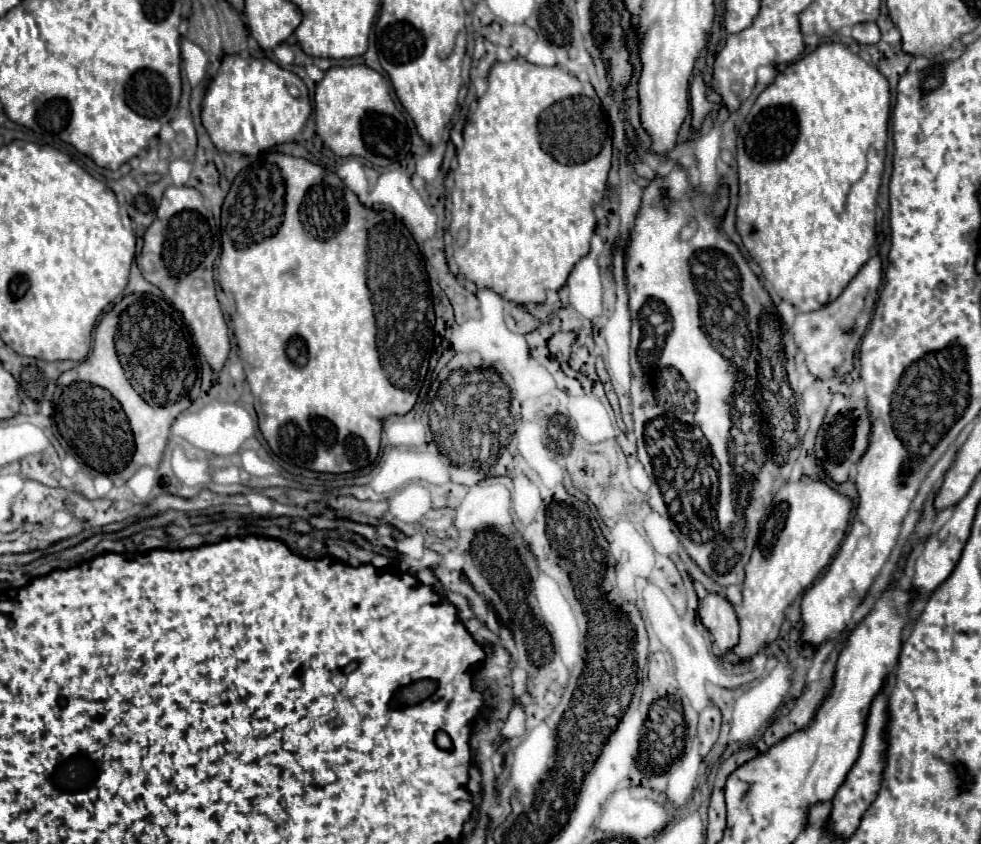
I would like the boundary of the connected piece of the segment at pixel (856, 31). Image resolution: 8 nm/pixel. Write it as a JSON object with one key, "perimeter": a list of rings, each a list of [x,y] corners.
{"perimeter":[[[863,22],[863,24],[855,24],[851,28],[851,36],[863,44],[863,46],[869,46],[869,44],[877,44],[879,42],[879,28],[875,22]]]}

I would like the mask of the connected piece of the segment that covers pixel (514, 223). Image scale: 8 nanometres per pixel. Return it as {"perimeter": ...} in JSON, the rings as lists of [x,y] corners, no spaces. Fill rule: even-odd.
{"perimeter":[[[511,60],[511,62],[495,62],[489,72],[489,88],[479,98],[479,106],[473,112],[473,116],[467,120],[463,130],[463,150],[457,154],[457,166],[459,170],[453,172],[455,178],[455,190],[451,194],[453,210],[451,210],[451,222],[459,218],[459,234],[453,236],[453,256],[459,266],[459,272],[471,280],[477,288],[489,288],[497,292],[501,298],[527,306],[527,304],[543,304],[547,300],[549,290],[559,290],[567,282],[567,274],[571,272],[571,266],[579,262],[582,256],[586,256],[590,250],[591,236],[595,232],[595,208],[599,206],[605,184],[607,184],[607,172],[611,168],[611,122],[601,110],[601,102],[589,82],[581,82],[575,76],[553,68],[541,68],[535,64],[529,64],[525,60]]]}

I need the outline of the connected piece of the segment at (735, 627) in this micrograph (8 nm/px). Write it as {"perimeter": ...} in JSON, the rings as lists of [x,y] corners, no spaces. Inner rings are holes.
{"perimeter":[[[709,592],[699,600],[699,618],[703,626],[711,632],[715,644],[725,654],[739,642],[739,624],[733,604],[715,592]]]}

